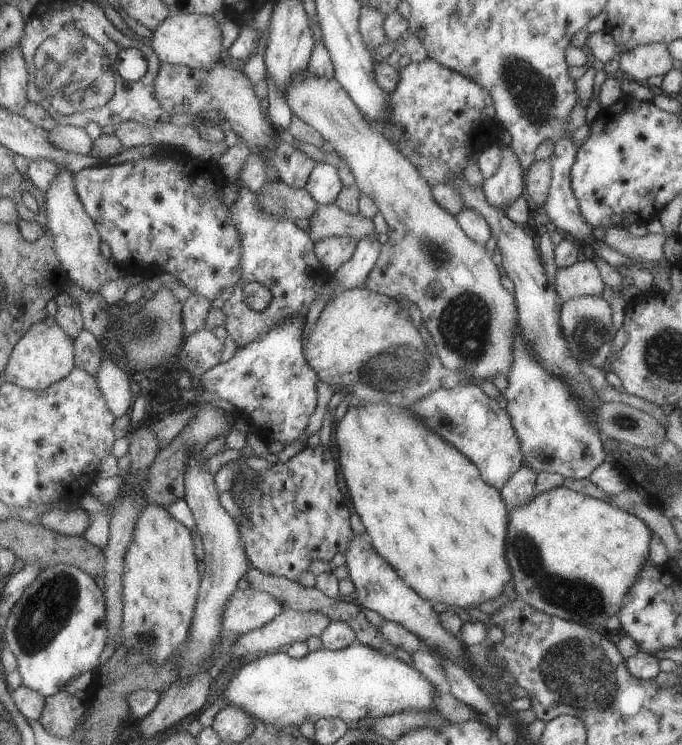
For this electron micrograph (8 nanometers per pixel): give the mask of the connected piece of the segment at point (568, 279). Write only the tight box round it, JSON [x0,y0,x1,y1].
[554,260,606,302]

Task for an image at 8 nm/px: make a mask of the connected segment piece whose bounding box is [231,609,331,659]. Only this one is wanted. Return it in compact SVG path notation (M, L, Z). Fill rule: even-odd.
M286 609L269 624L240 635L233 644L231 657L241 659L252 656L252 654L260 654L260 652L264 655L276 653L289 645L298 642L306 643L313 636L320 637L330 624L331 621L324 614Z

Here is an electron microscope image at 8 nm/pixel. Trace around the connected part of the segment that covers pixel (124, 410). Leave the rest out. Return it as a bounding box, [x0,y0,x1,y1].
[97,358,137,415]

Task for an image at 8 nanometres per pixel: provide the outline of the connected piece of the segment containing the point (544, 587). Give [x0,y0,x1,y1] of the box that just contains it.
[506,486,653,631]

